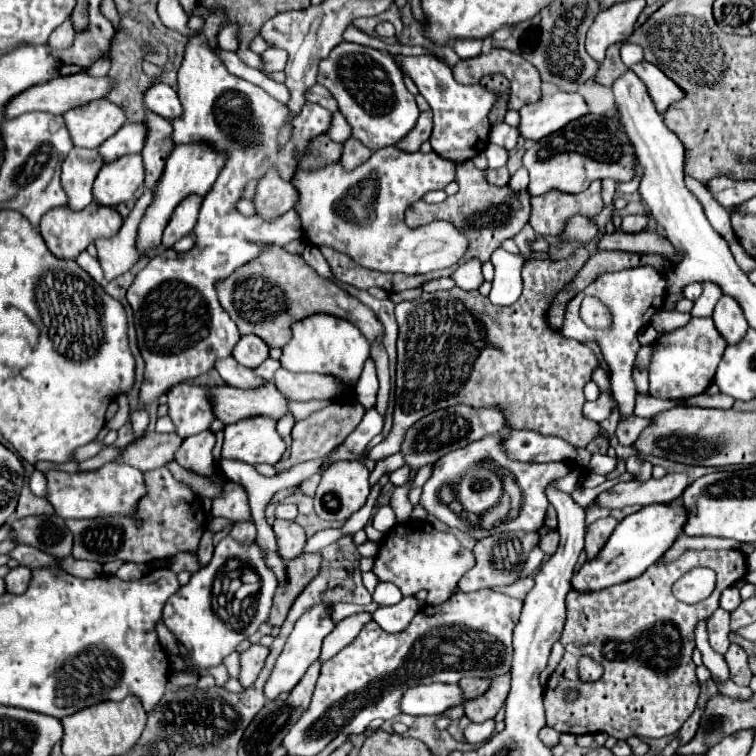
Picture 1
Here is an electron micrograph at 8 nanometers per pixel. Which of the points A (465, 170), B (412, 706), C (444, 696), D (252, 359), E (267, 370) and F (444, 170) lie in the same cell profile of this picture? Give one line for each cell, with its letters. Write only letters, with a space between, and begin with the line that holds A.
A
B C
D
E
F

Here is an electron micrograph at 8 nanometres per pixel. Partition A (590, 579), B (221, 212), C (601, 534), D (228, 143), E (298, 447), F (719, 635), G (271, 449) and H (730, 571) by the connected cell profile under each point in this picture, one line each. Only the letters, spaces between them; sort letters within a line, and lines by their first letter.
A
B D
C
E
F
G
H

